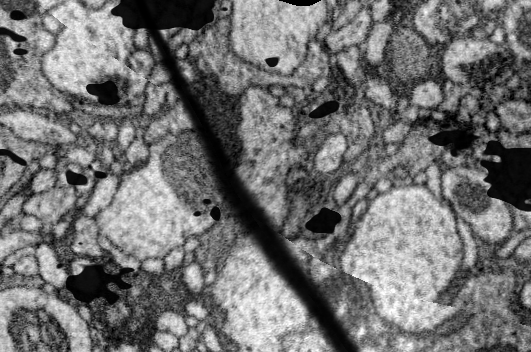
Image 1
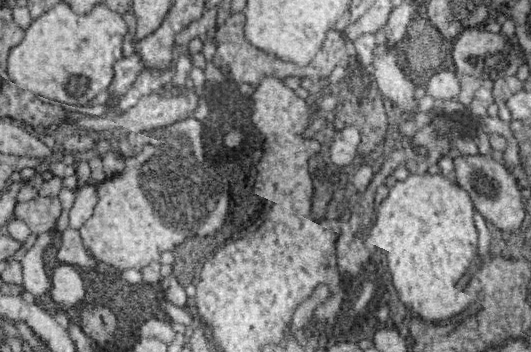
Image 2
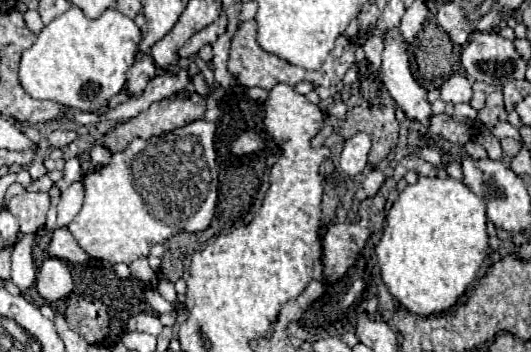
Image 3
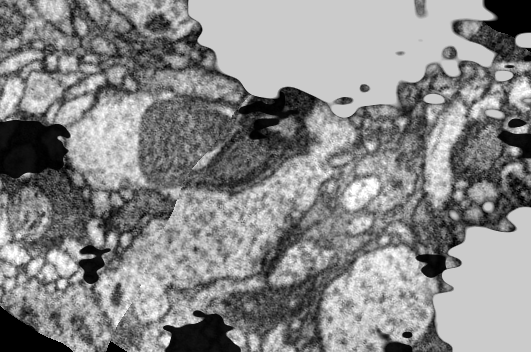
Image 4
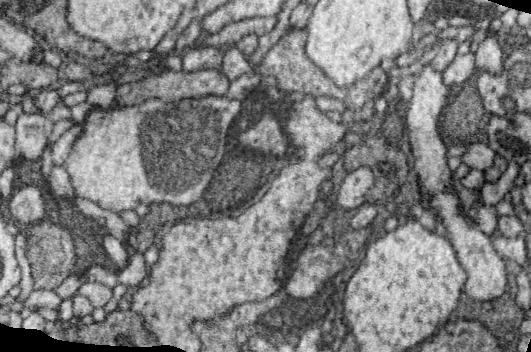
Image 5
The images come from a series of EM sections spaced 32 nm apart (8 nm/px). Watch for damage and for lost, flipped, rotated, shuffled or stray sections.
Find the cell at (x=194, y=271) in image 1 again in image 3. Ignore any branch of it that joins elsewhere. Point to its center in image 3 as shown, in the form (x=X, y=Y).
(x=166, y=289)

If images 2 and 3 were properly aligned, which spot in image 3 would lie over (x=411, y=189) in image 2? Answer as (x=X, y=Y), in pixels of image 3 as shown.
(x=422, y=194)

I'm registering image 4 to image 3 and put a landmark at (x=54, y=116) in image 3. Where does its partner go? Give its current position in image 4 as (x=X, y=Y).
(x=112, y=26)

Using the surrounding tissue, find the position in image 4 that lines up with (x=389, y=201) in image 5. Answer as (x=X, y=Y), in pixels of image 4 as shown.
(x=388, y=216)

